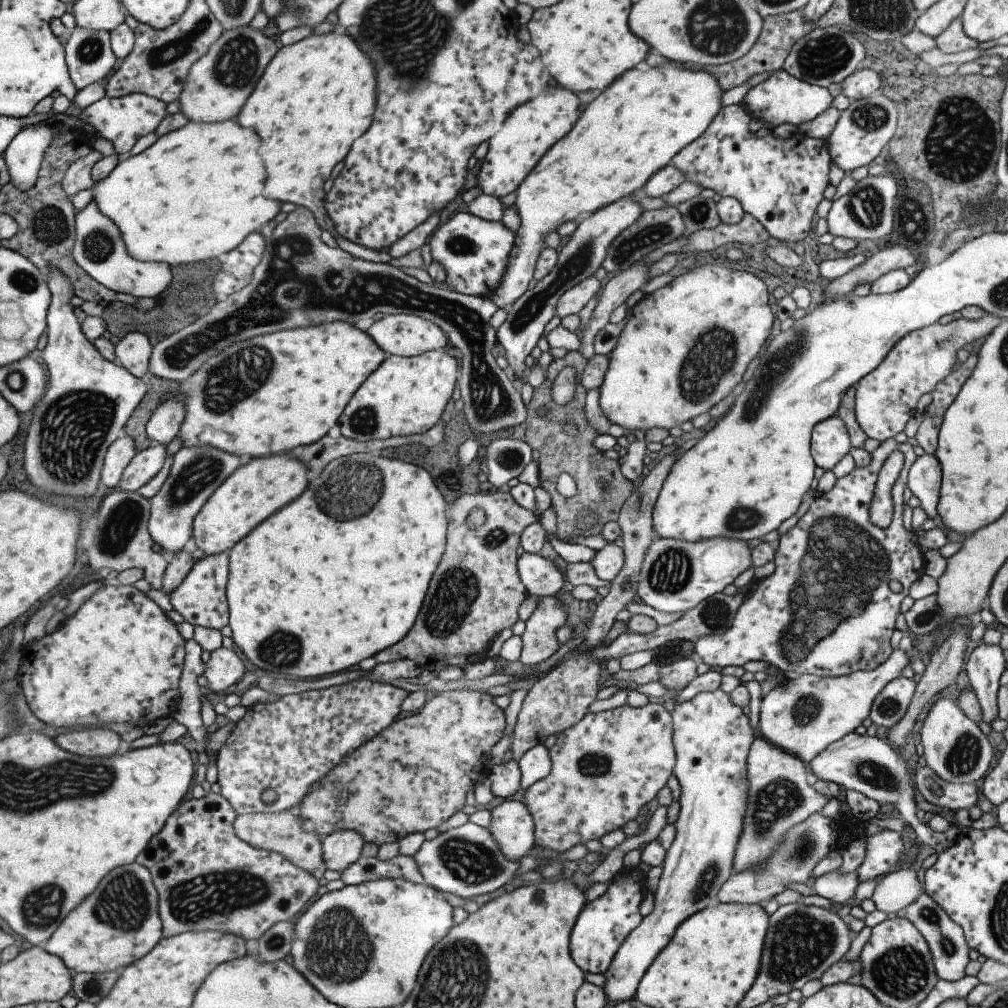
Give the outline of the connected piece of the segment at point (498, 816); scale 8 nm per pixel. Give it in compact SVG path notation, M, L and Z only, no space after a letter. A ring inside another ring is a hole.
M506 799L490 811L491 821L487 830L496 840L500 851L510 861L527 861L526 852L534 843L534 824L528 808L521 801Z

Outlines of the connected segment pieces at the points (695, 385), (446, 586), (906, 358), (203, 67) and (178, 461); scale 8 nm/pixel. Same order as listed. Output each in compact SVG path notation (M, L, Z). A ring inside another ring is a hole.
M715 261L712 265L706 264L697 268L689 268L685 273L673 278L665 286L654 290L652 293L637 301L628 311L627 322L620 330L617 342L613 350L608 354L608 367L605 371L603 380L598 386L600 395L598 398L599 406L603 414L610 420L611 424L618 424L630 430L646 431L650 428L662 428L668 430L673 426L683 424L686 420L691 420L698 414L707 412L713 404L717 404L723 396L731 392L731 388L741 380L741 374L745 366L749 364L751 358L757 356L761 350L761 344L767 340L771 324L773 324L773 314L769 307L769 294L765 284L758 278L745 271L730 270L725 268L723 261Z
M489 491L487 494L463 494L447 508L449 524L445 533L445 550L439 564L431 576L429 588L422 600L419 612L411 630L395 644L374 654L377 663L407 659L422 670L437 670L445 666L464 667L465 664L478 662L486 658L488 645L493 637L503 630L512 627L518 620L518 608L527 592L518 577L516 569L517 546L521 531L535 523L538 517L534 512L515 504L508 492ZM471 508L483 508L485 522L477 530L465 528L465 516Z
M985 313L976 321L953 319L945 325L933 323L909 332L898 340L874 371L860 378L853 386L854 417L866 437L883 442L893 439L913 416L919 396L931 392L951 372L956 352L968 342L985 338L999 324L999 318Z
M249 25L223 31L208 51L189 67L177 100L180 113L192 123L235 120L276 50L273 40Z
M193 445L192 447L181 446L179 450L171 457L171 466L169 474L161 488L148 501L150 502L150 513L148 518L148 533L151 535L154 543L161 548L161 554L168 559L174 552L180 551L183 544L192 536L192 522L194 516L199 512L203 503L209 498L209 495L225 480L231 472L239 466L239 457L234 454L210 447L209 445Z

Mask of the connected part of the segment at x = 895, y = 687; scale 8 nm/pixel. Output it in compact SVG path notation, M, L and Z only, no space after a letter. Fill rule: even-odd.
M902 675L890 680L873 699L869 720L883 728L893 726L905 714L915 685L911 679Z

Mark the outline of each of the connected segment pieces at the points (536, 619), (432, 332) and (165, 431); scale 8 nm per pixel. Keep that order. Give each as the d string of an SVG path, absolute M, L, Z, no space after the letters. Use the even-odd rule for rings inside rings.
M540 597L536 609L531 613L531 616L524 622L524 631L520 634L522 640L522 649L519 655L519 662L523 665L529 663L538 663L542 660L547 660L553 652L560 646L555 636L555 631L565 626L566 612L562 609L562 602L553 597Z
M384 315L365 330L373 342L388 355L414 357L427 351L442 349L448 343L446 334L433 322L415 315Z
M181 395L159 402L145 425L146 435L154 443L167 445L178 434L184 419L184 400Z

